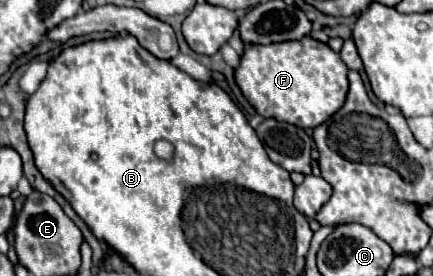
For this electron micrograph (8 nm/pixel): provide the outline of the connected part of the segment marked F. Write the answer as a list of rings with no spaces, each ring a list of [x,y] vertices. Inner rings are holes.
[[[306,35],[298,41],[246,45],[234,77],[248,103],[262,117],[274,117],[276,121],[298,125],[302,129],[314,129],[342,107],[348,91],[346,71],[348,69],[338,53],[326,43]]]

